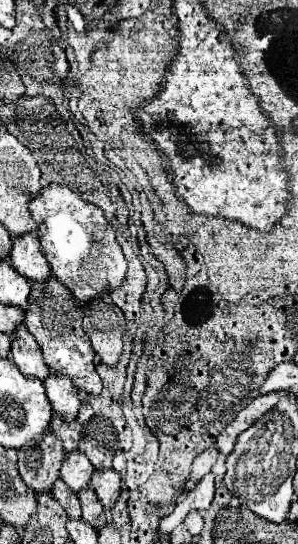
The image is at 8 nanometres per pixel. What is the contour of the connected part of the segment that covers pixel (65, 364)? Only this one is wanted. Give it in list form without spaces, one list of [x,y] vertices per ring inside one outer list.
[[[50,276],[46,282],[30,282],[30,298],[24,310],[24,322],[30,334],[36,336],[44,352],[44,362],[52,372],[66,374],[80,390],[92,394],[102,392],[102,380],[94,368],[94,350],[84,348],[80,304],[62,282],[58,282],[54,276]]]

